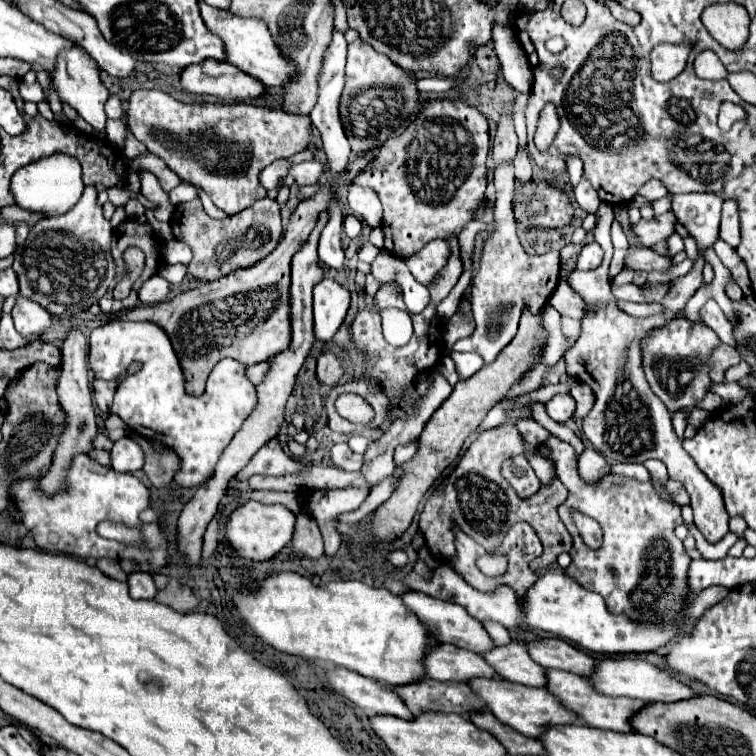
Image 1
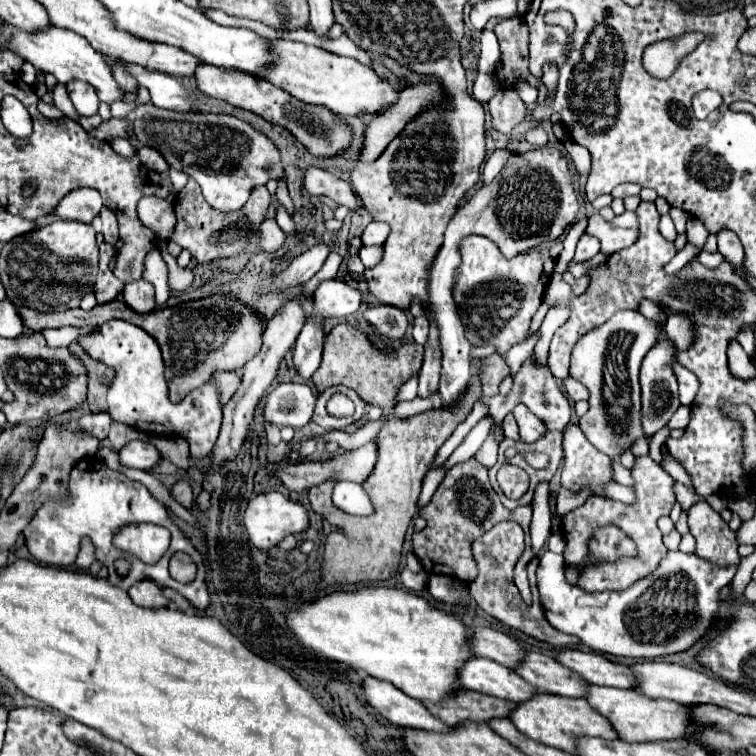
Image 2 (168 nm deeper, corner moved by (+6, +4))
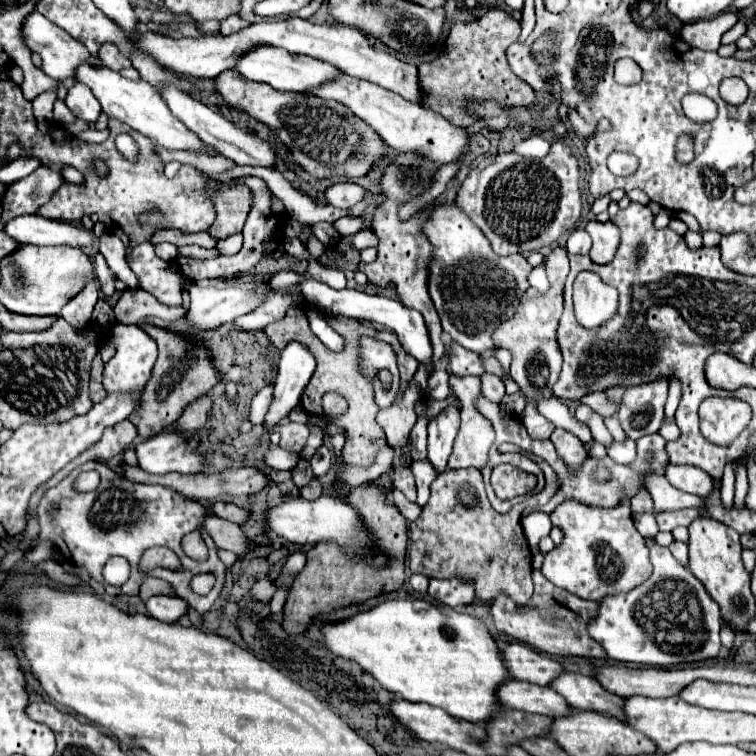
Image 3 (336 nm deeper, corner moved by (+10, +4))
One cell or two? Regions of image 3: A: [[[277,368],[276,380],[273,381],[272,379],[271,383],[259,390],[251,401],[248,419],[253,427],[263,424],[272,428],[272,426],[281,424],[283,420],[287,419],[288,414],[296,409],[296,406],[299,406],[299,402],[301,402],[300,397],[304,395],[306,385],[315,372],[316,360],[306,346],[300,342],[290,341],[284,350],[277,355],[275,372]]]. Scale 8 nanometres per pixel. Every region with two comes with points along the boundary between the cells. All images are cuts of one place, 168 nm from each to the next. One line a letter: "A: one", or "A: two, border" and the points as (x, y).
A: two, border (271, 382), (271, 401), (263, 417), (263, 423)

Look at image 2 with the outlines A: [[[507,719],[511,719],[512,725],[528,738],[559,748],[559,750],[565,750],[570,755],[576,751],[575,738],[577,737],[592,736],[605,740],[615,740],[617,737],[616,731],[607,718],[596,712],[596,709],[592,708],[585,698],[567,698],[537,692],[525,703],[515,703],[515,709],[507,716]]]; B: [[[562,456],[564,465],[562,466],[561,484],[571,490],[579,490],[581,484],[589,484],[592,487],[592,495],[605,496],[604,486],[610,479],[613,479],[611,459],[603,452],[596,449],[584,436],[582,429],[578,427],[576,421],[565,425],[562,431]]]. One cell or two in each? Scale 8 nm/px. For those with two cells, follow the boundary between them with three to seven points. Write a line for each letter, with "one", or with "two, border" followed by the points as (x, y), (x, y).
A: one
B: one

